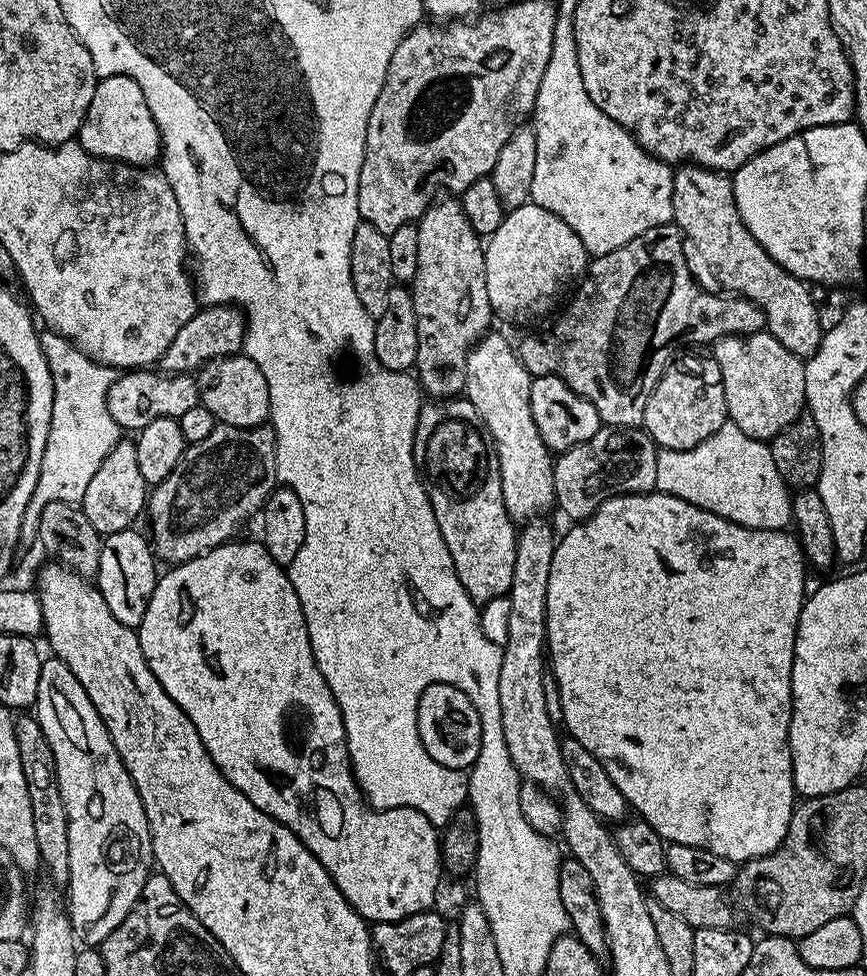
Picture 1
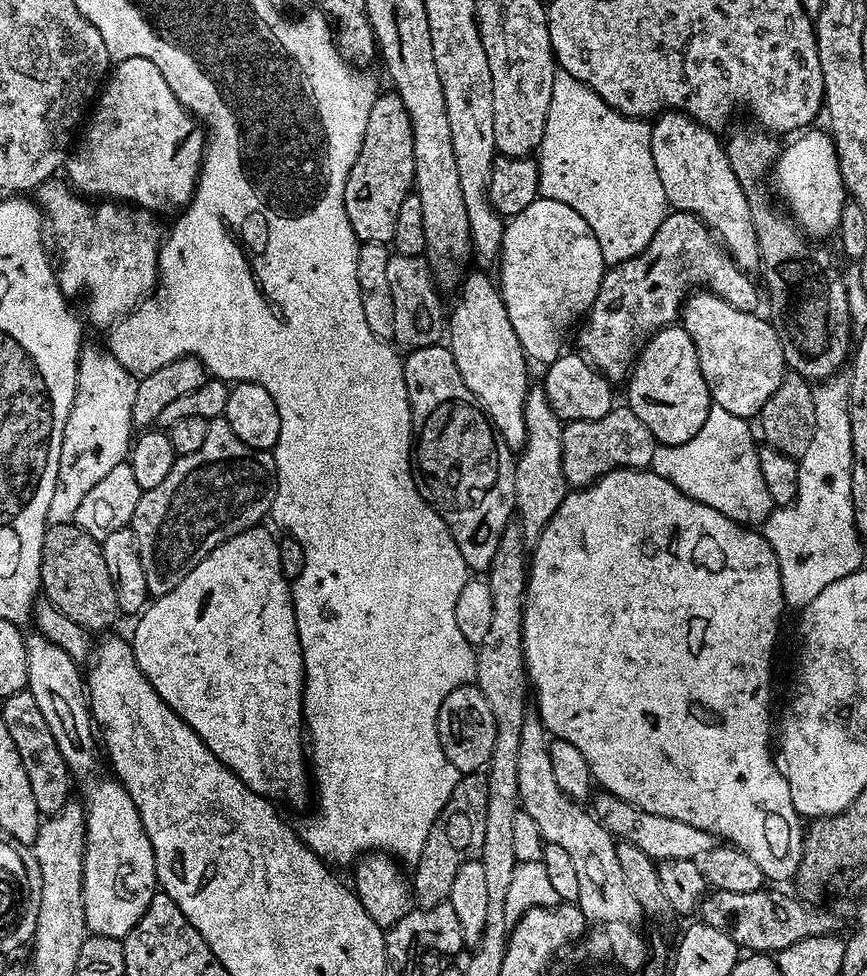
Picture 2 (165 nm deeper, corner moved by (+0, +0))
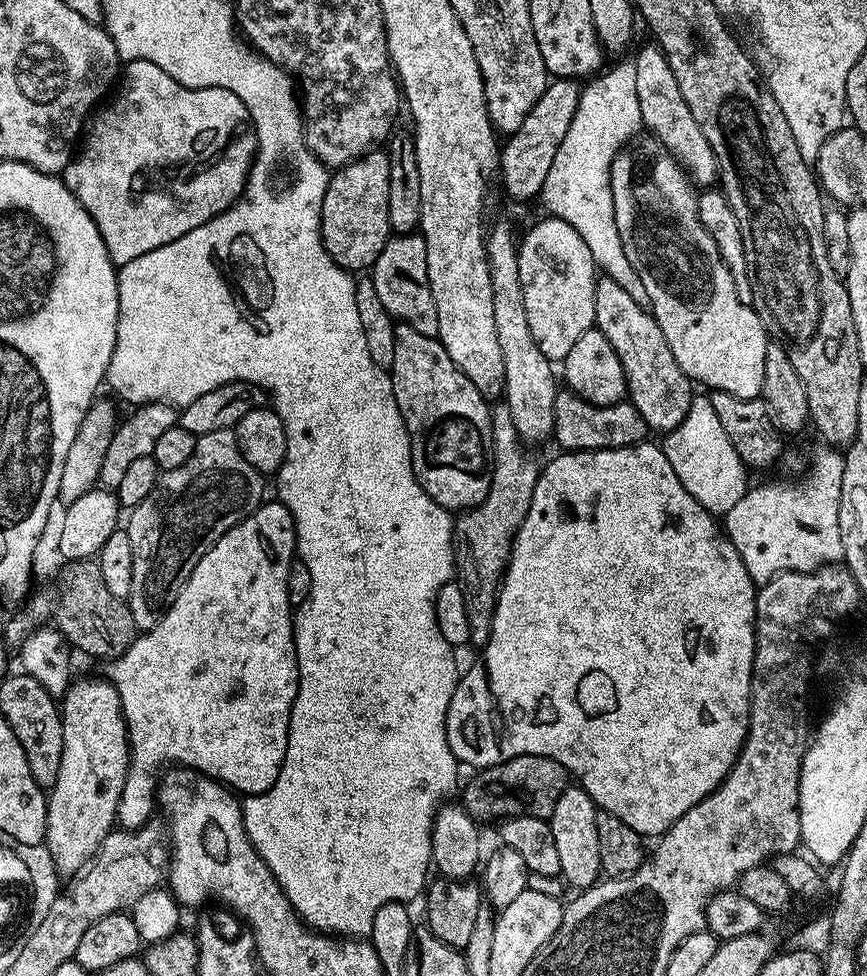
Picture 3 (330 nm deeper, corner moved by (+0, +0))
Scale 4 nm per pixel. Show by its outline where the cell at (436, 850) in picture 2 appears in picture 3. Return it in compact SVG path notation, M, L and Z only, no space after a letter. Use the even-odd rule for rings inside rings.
M519 756L518 758L510 758L506 762L496 764L492 768L486 768L475 773L476 776L464 788L464 800L462 806L468 815L477 822L483 822L487 816L505 815L504 808L506 802L504 800L504 786L502 784L520 784L526 780L528 776L528 784L532 784L534 788L534 816L539 820L546 820L546 812L553 806L552 800L556 797L558 790L567 790L570 785L570 774L558 762L554 762L554 758L546 758L545 756Z

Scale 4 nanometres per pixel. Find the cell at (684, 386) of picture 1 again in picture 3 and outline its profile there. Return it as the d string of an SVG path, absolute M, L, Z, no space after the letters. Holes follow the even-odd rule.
M609 278L596 281L594 290L595 327L614 346L618 358L624 367L628 379L628 396L630 403L636 407L638 414L648 423L649 429L667 434L686 418L690 410L690 402L694 395L693 381L674 362L674 354L670 354L670 346L666 346L666 334L652 317L645 305L634 302L626 290Z

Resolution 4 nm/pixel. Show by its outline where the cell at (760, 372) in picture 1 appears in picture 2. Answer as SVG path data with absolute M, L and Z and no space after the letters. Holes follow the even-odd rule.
M696 290L685 299L682 309L682 326L690 334L694 346L698 350L698 362L702 366L702 378L706 378L708 393L715 404L722 410L730 410L730 414L745 418L759 417L762 406L770 402L770 396L782 382L786 371L782 342L778 342L778 334L763 315L755 312L734 310L730 302L718 298L712 292Z

